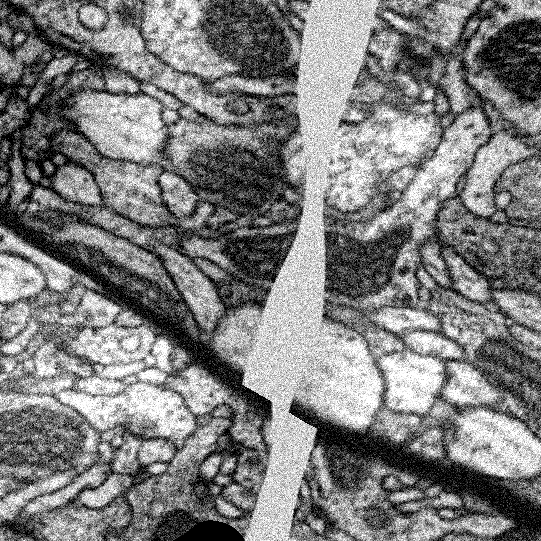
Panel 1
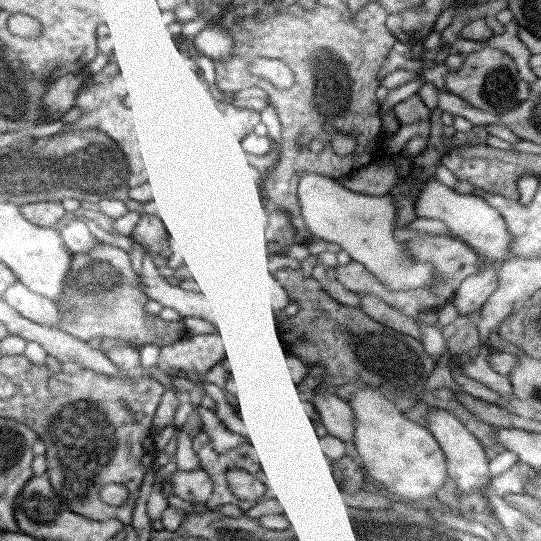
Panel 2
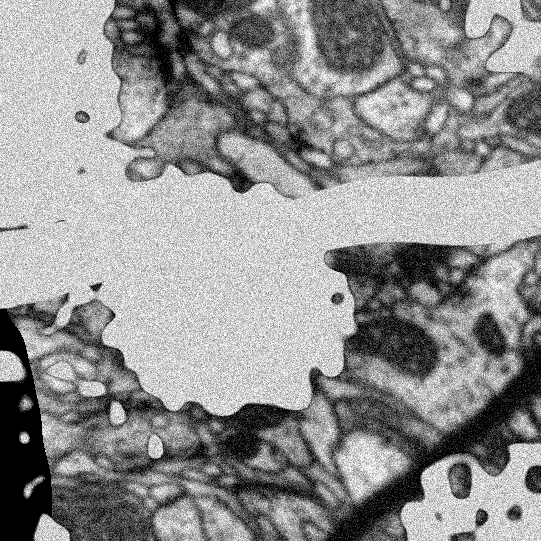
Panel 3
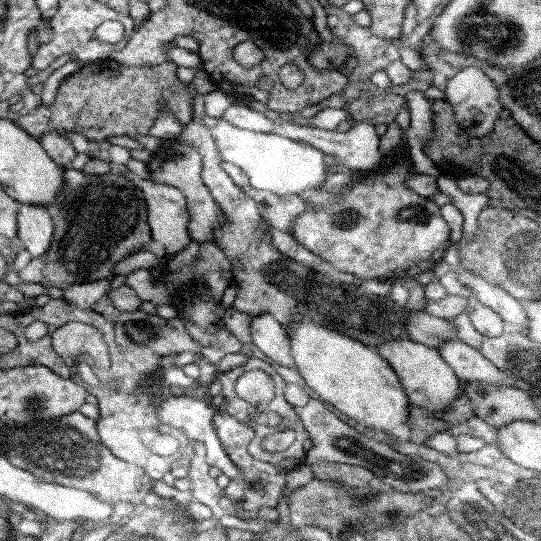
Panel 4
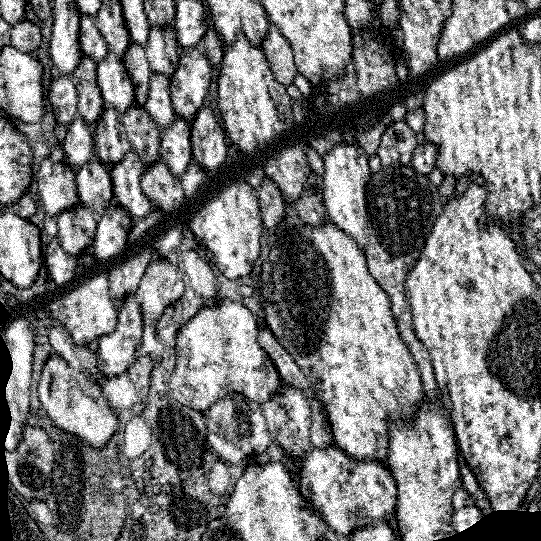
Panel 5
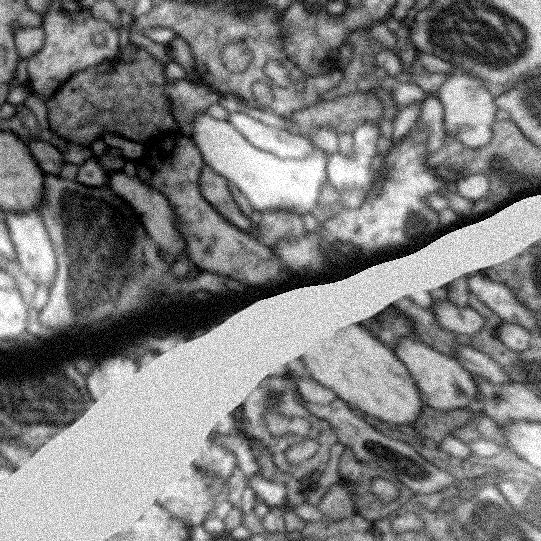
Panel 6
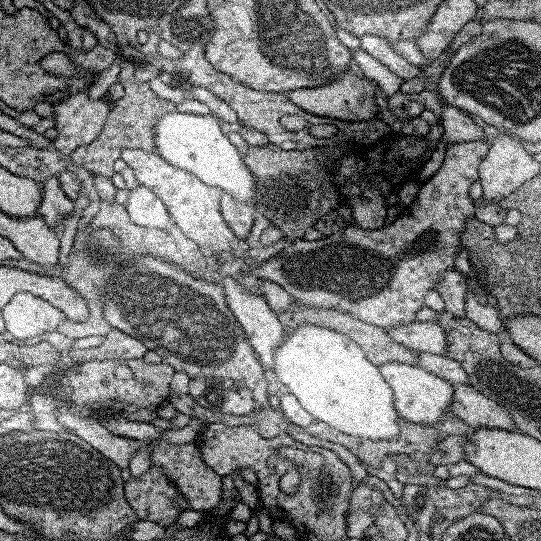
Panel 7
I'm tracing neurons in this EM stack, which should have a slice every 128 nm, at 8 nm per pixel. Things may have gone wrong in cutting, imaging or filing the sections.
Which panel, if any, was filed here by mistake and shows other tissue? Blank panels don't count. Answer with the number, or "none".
5

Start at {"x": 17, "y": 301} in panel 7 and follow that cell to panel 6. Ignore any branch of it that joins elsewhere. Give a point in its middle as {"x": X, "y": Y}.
{"x": 2, "y": 317}

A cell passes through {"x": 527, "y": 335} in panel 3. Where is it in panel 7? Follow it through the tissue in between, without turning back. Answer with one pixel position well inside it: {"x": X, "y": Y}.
{"x": 463, "y": 265}

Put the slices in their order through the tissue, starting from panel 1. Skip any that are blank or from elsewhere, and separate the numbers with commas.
1, 7, 3, 6, 4, 2

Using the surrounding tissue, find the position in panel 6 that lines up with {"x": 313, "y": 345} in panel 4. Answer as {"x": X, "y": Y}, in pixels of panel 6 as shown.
{"x": 335, "y": 345}

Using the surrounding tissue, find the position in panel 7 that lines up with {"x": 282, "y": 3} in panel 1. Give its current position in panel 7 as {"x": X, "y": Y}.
{"x": 335, "y": 30}

